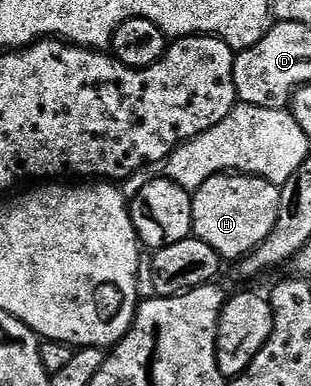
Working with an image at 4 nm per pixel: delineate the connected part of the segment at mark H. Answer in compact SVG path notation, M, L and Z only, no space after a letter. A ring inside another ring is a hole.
M216 174L192 191L192 196L192 237L203 240L203 244L211 244L222 260L240 260L263 244L263 240L271 236L281 211L281 187L255 174Z

